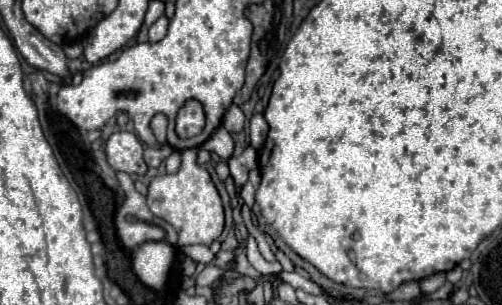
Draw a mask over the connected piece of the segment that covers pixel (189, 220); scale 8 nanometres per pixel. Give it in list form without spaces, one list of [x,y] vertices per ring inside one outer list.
[[[185,149],[181,169],[175,175],[159,175],[149,185],[147,205],[155,217],[165,219],[179,233],[179,245],[211,245],[225,227],[223,203],[207,169],[197,165],[197,149]]]

